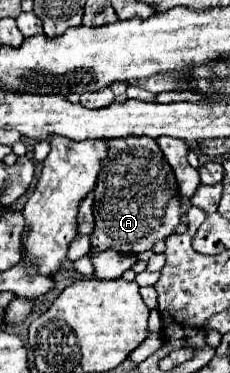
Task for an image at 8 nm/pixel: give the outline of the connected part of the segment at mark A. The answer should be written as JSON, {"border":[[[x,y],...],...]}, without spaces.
{"border":[[[121,137],[109,139],[109,157],[103,161],[103,169],[95,187],[95,231],[91,235],[93,251],[121,251],[121,253],[141,253],[153,249],[153,245],[167,235],[175,233],[181,221],[181,197],[177,191],[177,179],[171,177],[171,167],[163,157],[157,141],[151,137]]]}

